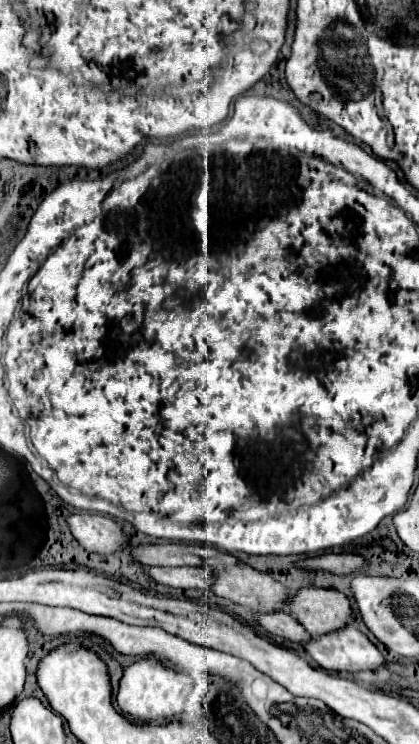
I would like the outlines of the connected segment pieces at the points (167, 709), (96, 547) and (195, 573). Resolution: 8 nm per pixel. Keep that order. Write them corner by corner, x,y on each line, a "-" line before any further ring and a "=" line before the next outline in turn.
142,659
132,663
124,671
124,677
120,679
116,703
126,717
132,717
138,723
152,723
152,721
162,721
162,719
172,719
176,715
182,715
190,689
192,683
186,673
178,673
168,667
162,667
154,659
=
74,513
66,521
72,535
88,551
96,551
102,555
112,553
122,549
124,539
128,539
114,519
100,513
=
144,567
148,571
148,577
156,583
168,585
168,587
210,587
210,567

